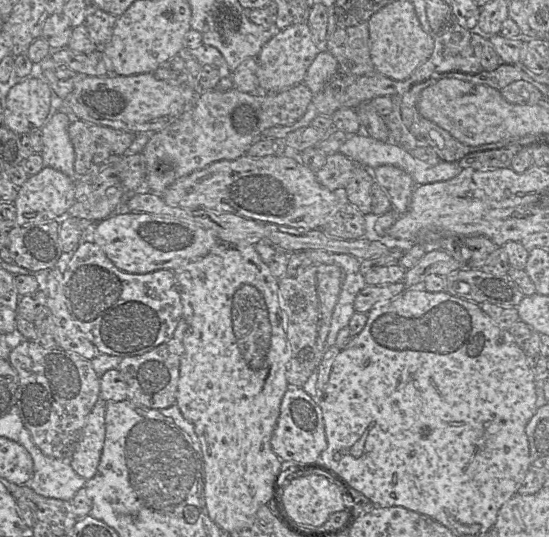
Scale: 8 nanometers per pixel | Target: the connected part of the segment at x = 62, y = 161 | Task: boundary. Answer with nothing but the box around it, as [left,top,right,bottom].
[40,111,77,180]

